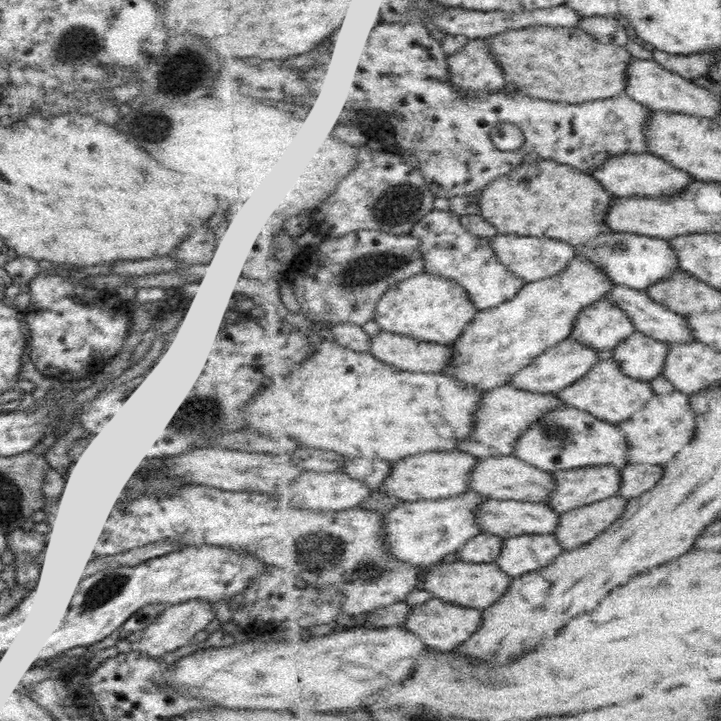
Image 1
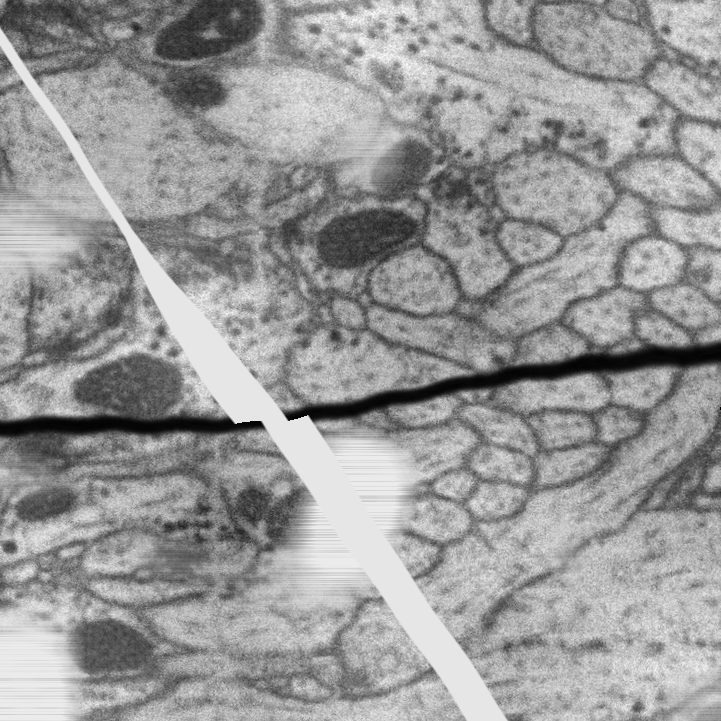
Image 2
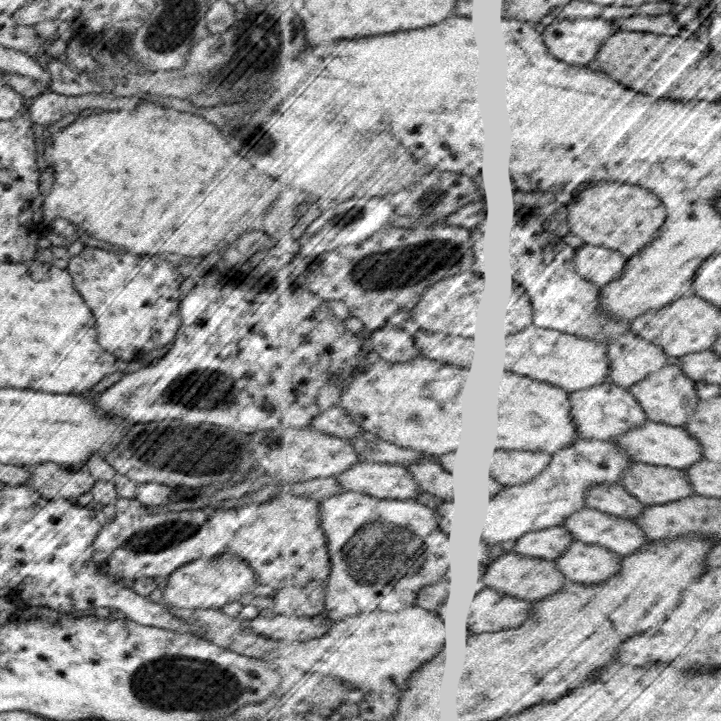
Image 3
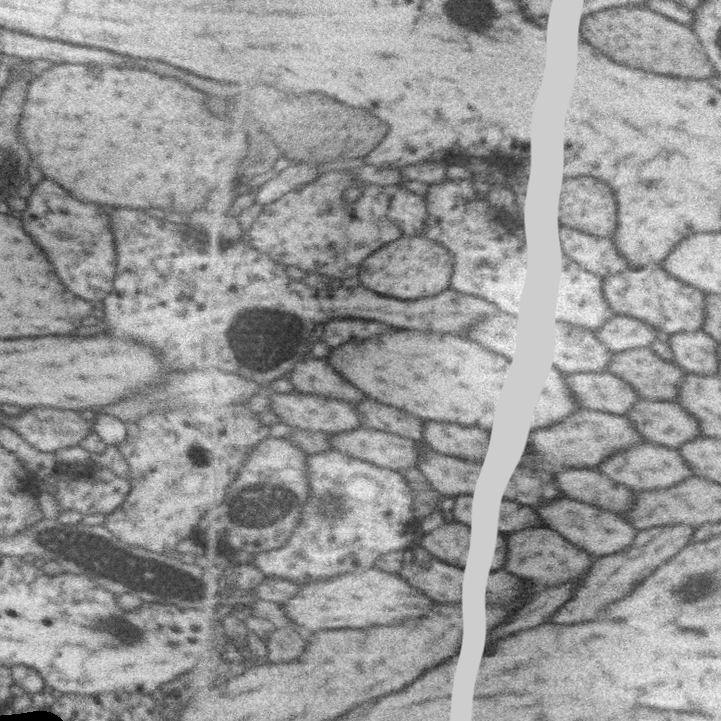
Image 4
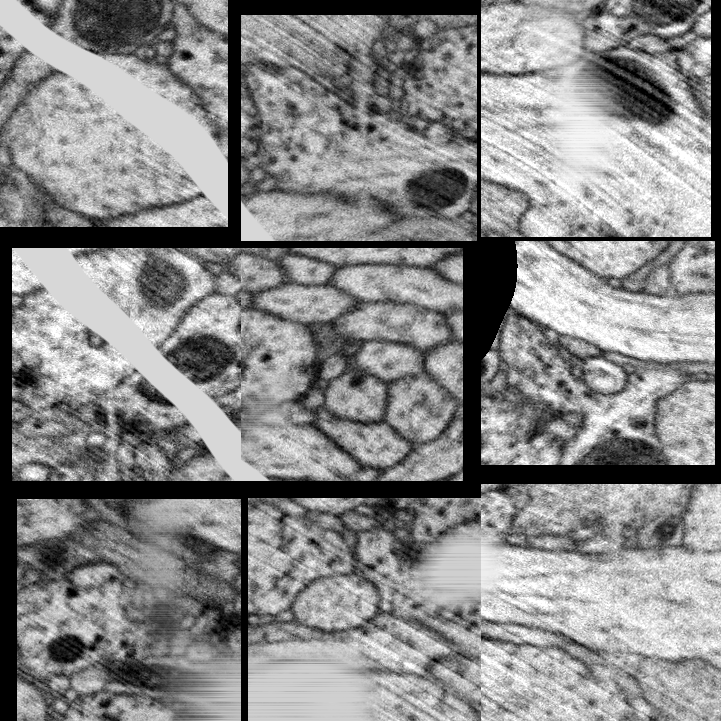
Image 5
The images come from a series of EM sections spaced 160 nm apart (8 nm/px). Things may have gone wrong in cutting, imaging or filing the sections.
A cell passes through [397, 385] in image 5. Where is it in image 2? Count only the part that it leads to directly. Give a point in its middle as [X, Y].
[491, 500]

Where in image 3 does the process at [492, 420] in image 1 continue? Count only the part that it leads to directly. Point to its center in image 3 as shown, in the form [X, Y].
[602, 413]

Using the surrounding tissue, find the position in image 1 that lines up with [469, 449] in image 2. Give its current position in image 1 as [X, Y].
[514, 509]

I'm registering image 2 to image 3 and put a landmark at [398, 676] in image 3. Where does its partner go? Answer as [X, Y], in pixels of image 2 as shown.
[321, 641]

